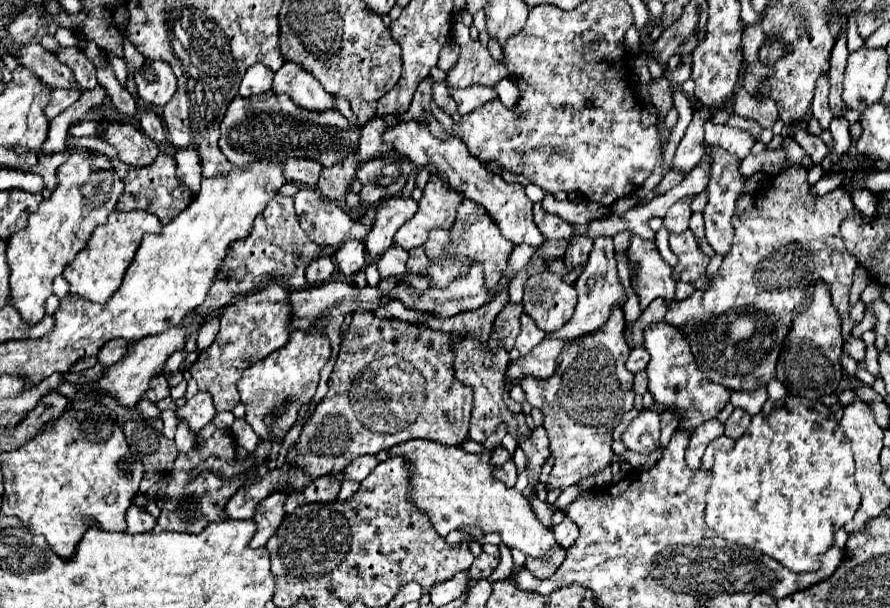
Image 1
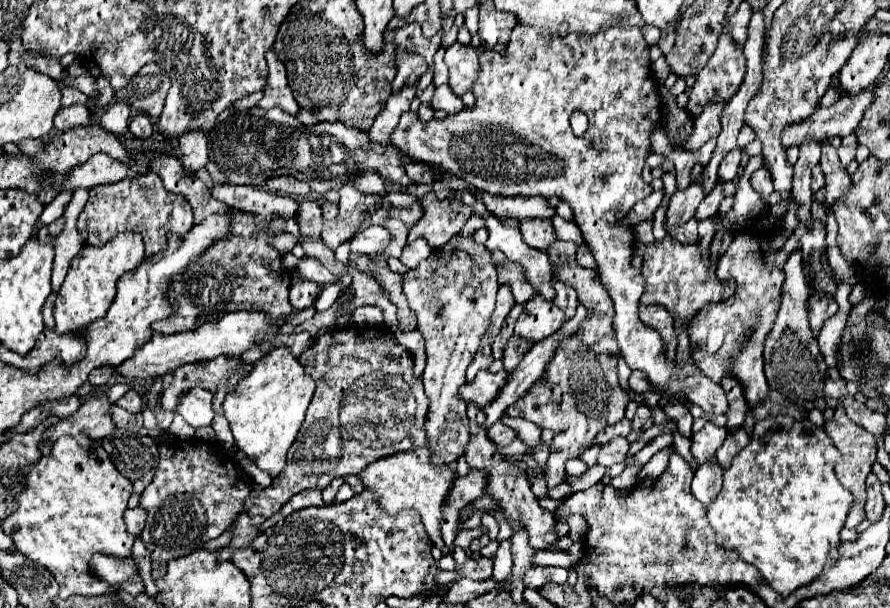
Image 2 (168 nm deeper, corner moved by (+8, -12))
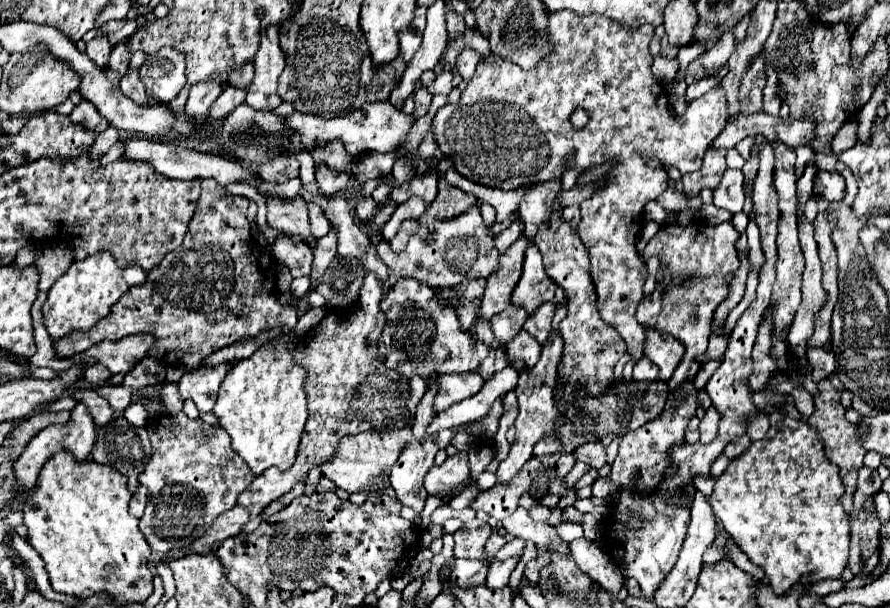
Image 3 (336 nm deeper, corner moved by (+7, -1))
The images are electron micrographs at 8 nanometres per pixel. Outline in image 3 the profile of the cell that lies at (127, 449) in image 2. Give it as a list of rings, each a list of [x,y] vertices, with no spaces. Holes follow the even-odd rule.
[[[117,416],[109,426],[97,428],[91,456],[95,462],[111,464],[115,470],[125,474],[129,478],[129,490],[135,492],[139,488],[139,474],[145,470],[151,456],[149,434],[143,426],[131,426],[123,416]],[[133,444],[141,446],[141,460],[135,460]]]

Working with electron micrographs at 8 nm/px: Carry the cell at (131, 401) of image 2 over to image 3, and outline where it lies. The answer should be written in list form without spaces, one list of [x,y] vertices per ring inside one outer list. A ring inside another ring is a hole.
[[[105,384],[105,386],[99,386],[97,392],[99,392],[103,398],[107,398],[107,400],[111,402],[113,410],[119,412],[119,414],[131,404],[131,396],[133,396],[133,392],[127,390],[123,384],[117,384],[117,386]]]

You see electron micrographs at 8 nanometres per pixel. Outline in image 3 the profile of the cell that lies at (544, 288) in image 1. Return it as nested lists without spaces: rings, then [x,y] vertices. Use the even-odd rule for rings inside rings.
[[[545,302],[541,304],[523,324],[523,330],[527,330],[533,338],[539,340],[539,344],[543,344],[551,332],[551,320],[555,314],[555,304],[553,302]]]

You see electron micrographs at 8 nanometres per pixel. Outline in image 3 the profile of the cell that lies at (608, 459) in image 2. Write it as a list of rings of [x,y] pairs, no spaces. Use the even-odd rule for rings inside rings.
[[[587,442],[575,450],[575,456],[597,470],[607,464],[607,448],[603,442]]]

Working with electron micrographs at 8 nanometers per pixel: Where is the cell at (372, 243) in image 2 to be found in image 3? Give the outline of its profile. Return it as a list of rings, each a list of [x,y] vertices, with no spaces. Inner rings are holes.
[[[409,198],[405,204],[397,206],[397,210],[393,212],[393,216],[389,218],[389,222],[381,230],[383,240],[391,240],[405,220],[417,220],[425,212],[425,208],[427,206],[425,206],[425,202],[421,198]]]

